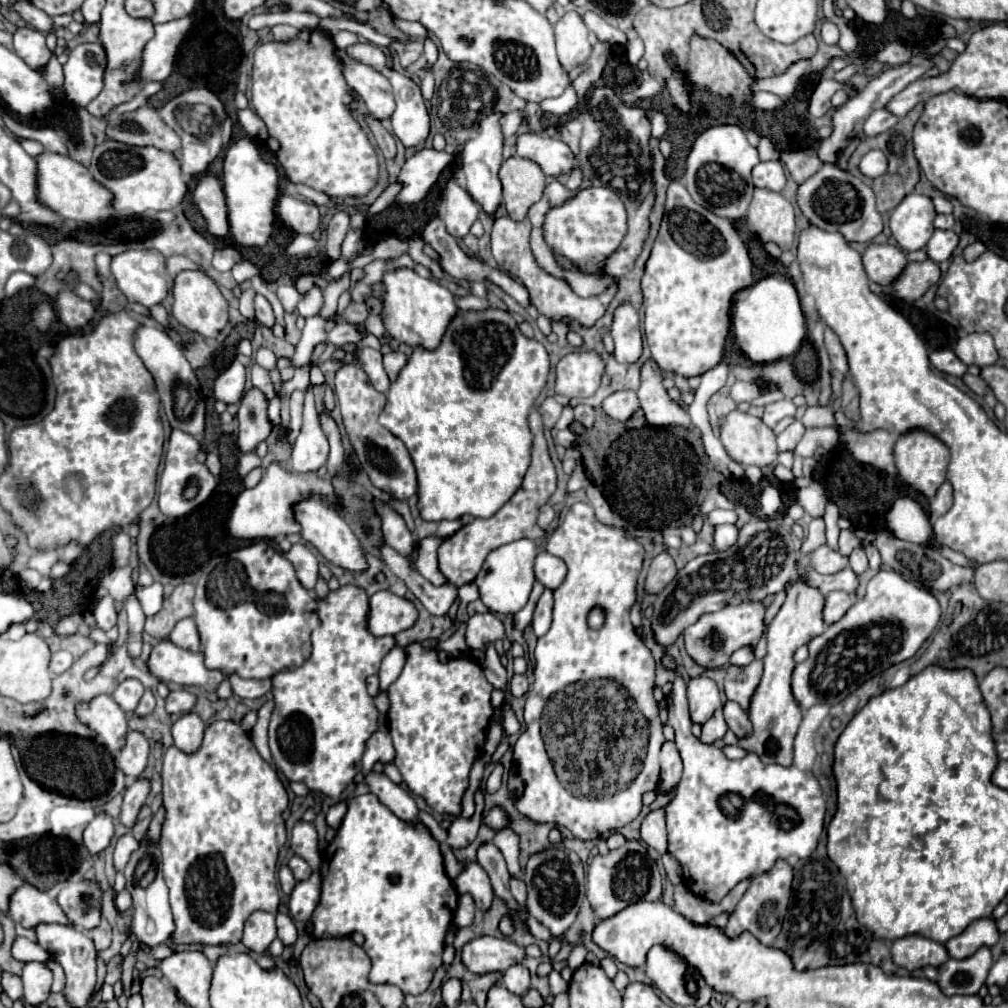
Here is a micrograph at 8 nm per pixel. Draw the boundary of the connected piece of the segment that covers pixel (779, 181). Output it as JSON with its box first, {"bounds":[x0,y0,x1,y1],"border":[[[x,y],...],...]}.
{"bounds":[753,161,785,191],"border":[[[763,161],[753,167],[753,183],[755,187],[781,191],[785,187],[785,169],[781,161]]]}

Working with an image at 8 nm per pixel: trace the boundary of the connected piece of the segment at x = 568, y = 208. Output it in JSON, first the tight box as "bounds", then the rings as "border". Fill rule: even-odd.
{"bounds":[543,187,625,273],"border":[[[607,187],[579,189],[563,205],[551,207],[543,221],[543,237],[547,247],[585,273],[601,273],[605,259],[619,249],[625,233],[625,207],[619,195]]]}

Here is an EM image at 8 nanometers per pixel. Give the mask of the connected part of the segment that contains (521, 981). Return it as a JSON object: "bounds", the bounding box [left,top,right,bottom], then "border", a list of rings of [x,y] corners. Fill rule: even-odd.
{"bounds":[503,965,529,995],"border":[[[511,965],[503,975],[505,987],[515,995],[525,995],[529,989],[529,971],[523,965]]]}

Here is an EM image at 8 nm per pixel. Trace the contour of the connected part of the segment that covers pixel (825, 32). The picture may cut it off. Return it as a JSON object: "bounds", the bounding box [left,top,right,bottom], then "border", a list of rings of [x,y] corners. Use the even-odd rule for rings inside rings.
{"bounds":[821,21,839,45],"border":[[[823,21],[823,25],[821,25],[821,39],[827,45],[835,45],[839,41],[839,29],[837,29],[837,25],[833,25],[829,21]]]}

